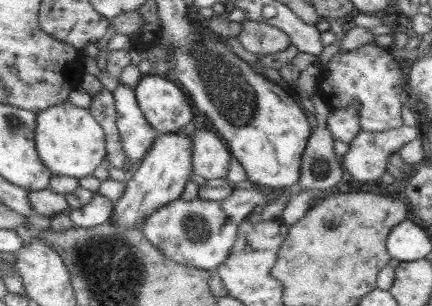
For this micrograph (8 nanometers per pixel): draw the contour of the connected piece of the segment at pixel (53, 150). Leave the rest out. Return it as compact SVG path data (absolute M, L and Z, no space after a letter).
M69 101L47 107L36 113L35 146L42 163L52 174L80 179L92 175L104 156L105 133L89 109L78 107Z

